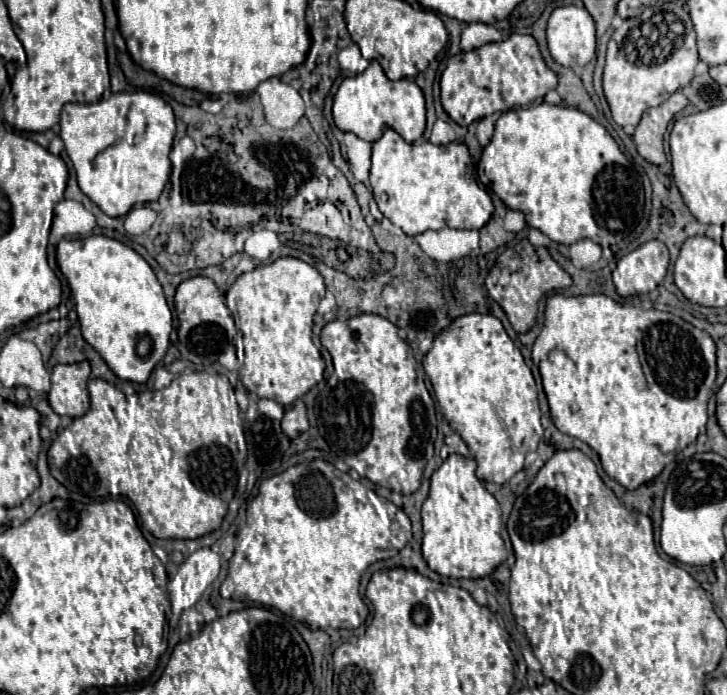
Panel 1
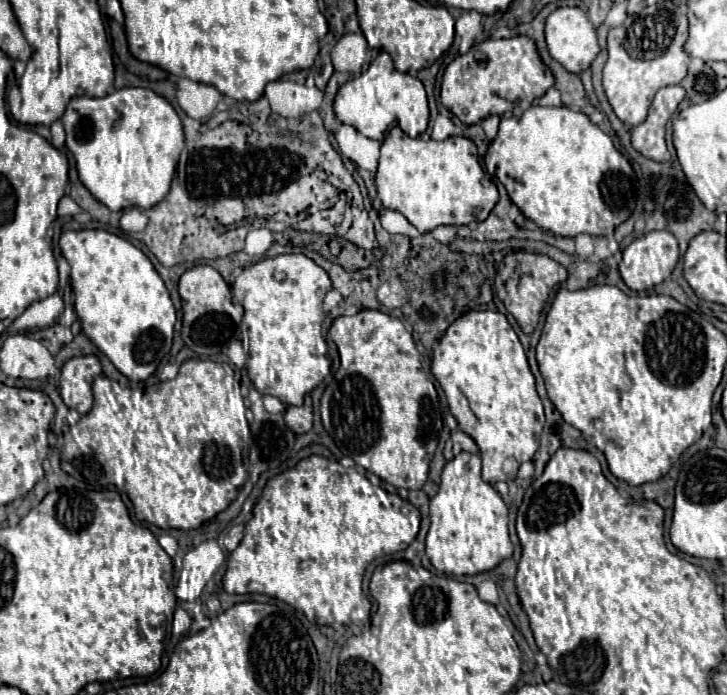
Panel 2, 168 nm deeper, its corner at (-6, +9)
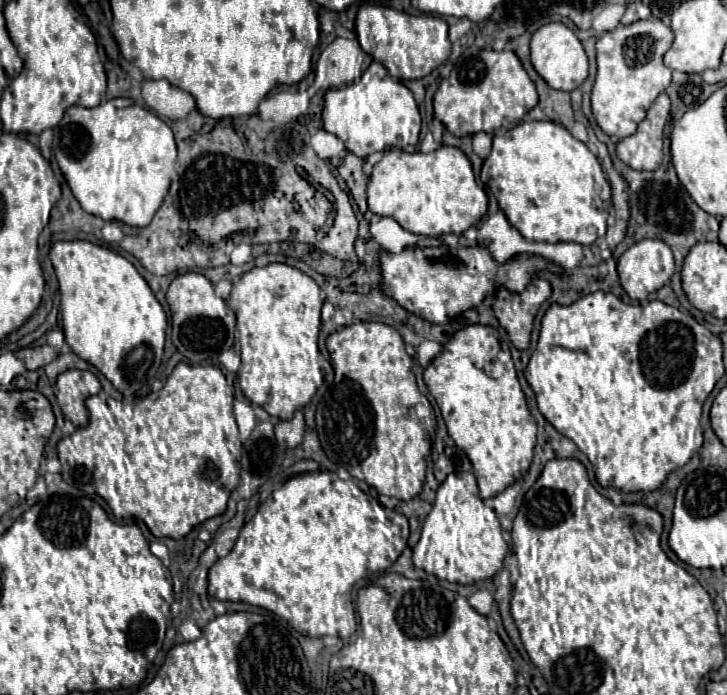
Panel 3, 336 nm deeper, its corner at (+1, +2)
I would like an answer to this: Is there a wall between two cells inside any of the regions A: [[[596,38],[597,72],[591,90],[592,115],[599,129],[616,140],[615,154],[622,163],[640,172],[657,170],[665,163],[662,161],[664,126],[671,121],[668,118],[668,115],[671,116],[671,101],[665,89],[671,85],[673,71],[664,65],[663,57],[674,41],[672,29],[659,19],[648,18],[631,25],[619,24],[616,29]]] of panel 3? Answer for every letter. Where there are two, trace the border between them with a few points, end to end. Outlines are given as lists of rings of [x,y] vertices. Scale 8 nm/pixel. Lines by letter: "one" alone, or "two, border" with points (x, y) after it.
A: two, border (664, 92), (651, 103), (634, 132), (616, 140)

